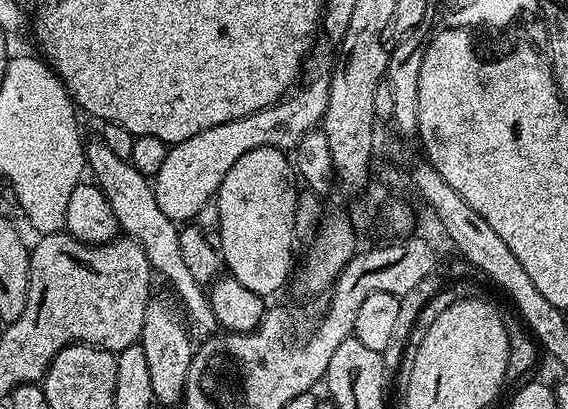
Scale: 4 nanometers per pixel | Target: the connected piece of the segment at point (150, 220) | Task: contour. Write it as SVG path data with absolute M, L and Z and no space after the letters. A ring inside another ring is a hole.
M99 137L86 142L85 159L90 174L95 175L94 182L109 198L120 230L134 241L140 241L148 257L150 268L156 274L157 272L163 274L182 301L187 304L187 313L201 333L200 336L205 337L216 332L220 325L215 319L214 312L211 311L208 296L183 260L179 244L180 228L160 210L159 203L155 201L152 182L129 161L121 160L117 155L112 154Z

